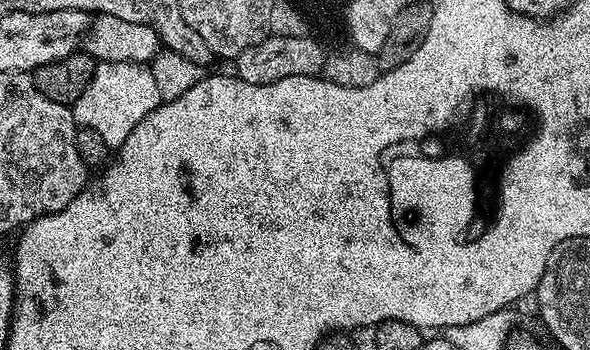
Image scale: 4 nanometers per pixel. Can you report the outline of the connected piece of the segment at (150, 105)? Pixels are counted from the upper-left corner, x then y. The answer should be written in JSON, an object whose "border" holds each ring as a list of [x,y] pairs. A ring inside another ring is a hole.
{"border":[[[103,61],[98,64],[91,83],[87,83],[87,91],[79,95],[71,108],[80,128],[96,131],[103,143],[107,143],[110,150],[116,151],[127,135],[135,131],[138,123],[151,115],[151,111],[155,111],[161,102],[159,86],[155,83],[155,75],[149,65]]]}

